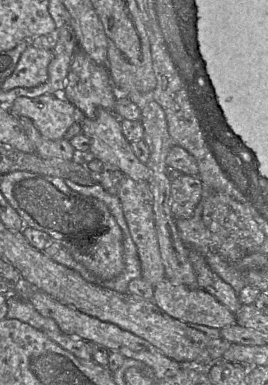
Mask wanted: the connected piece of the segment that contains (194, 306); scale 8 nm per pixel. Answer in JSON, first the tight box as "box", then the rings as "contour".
{"box":[152,278,236,329],"contour":[[[165,278],[154,287],[152,301],[169,316],[186,324],[223,329],[236,324],[236,316],[210,293],[175,284]]]}

